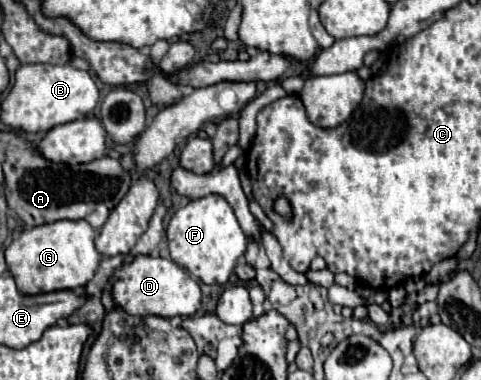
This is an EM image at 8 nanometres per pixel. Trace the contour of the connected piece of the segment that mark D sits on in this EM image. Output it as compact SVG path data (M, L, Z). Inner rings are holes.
M137 255L131 263L121 265L111 275L111 295L117 307L129 315L159 315L159 317L191 317L201 307L201 289L187 269L159 255Z

